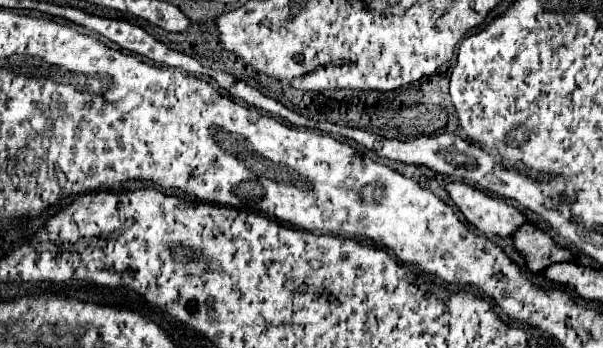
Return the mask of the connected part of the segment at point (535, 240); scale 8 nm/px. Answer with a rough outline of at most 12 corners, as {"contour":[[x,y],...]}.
{"contour":[[534,223],[514,235],[528,269],[540,273],[552,263],[574,261]]}

